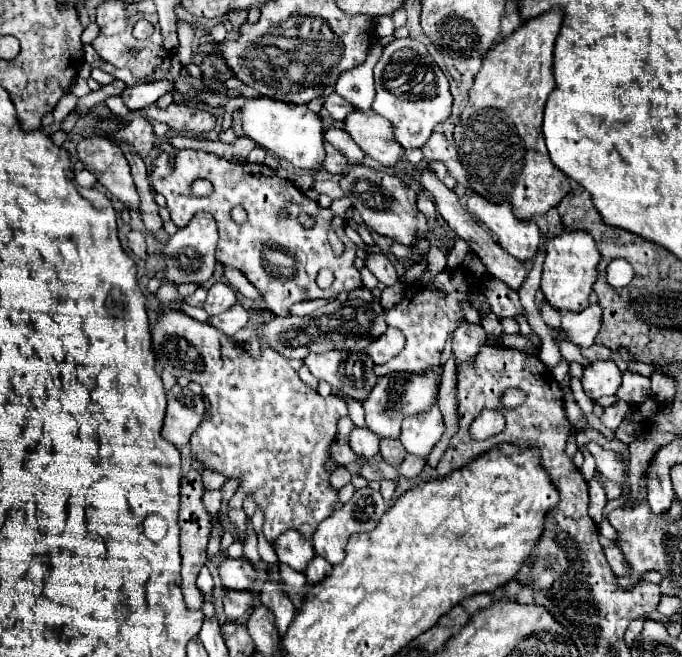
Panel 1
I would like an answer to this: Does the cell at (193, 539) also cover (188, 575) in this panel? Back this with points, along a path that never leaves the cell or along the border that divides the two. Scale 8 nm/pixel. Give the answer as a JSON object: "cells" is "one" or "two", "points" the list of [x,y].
{"cells":"one","points":[[190,558]]}

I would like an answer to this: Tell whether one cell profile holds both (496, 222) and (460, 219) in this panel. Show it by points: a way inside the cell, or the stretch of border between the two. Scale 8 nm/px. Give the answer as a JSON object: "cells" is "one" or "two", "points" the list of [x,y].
{"cells":"two","points":[[468,210],[491,232],[491,236],[497,240],[498,245],[502,249],[505,249],[510,255],[524,263]]}

